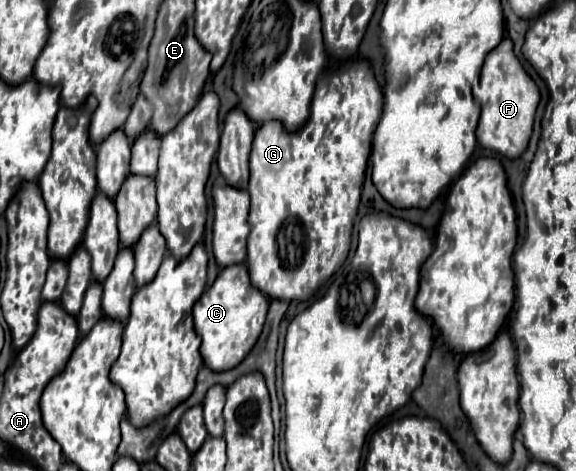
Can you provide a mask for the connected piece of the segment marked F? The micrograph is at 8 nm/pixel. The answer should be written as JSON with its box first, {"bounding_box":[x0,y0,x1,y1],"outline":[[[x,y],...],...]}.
{"bounding_box":[474,37,540,159],"outline":[[[504,37],[500,45],[488,53],[480,71],[480,81],[474,87],[474,99],[482,109],[476,129],[478,143],[508,159],[520,157],[532,135],[534,111],[540,101],[540,91],[532,81],[532,77],[524,71],[524,67],[516,59],[510,37]]]}

